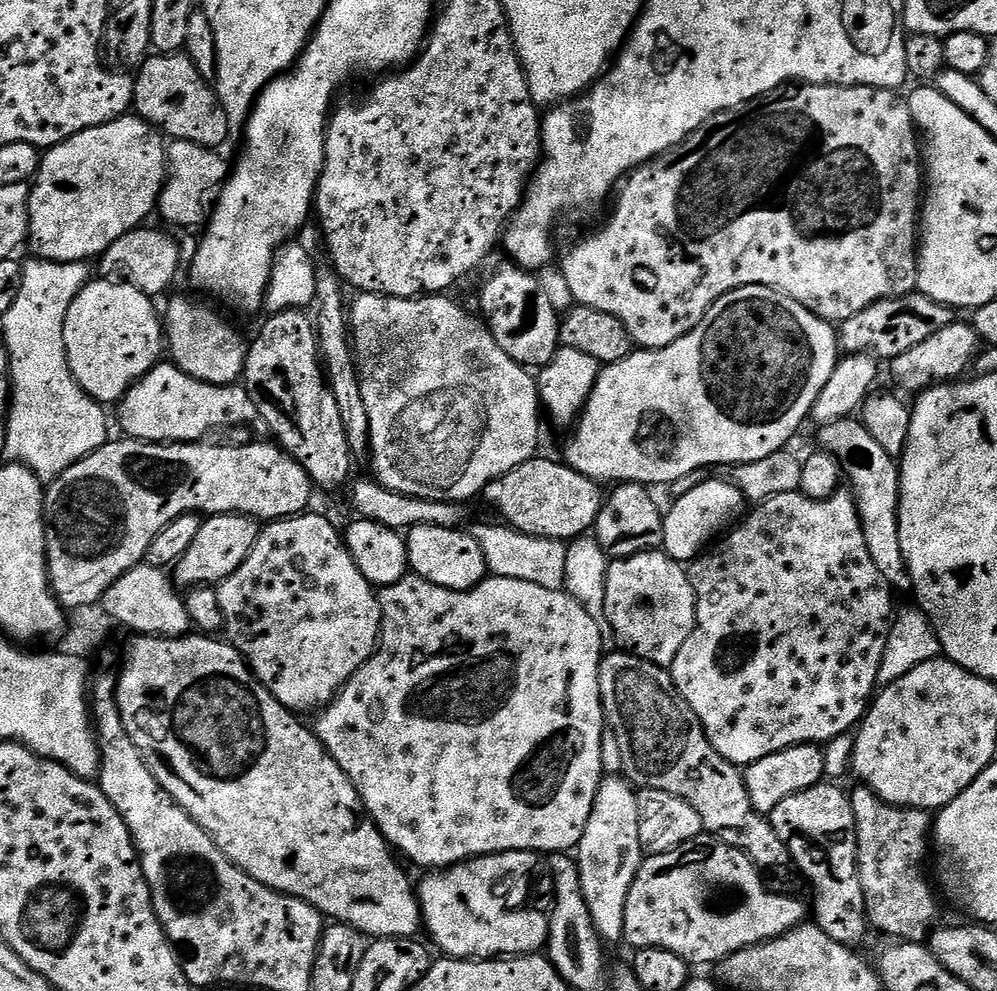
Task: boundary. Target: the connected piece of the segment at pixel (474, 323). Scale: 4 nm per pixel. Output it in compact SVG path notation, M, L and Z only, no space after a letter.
M362 292L362 293L359 293L359 295L357 295L357 296L356 296L356 297L355 297L355 298L356 298L356 299L357 299L357 300L356 300L356 301L354 301L354 302L353 302L353 304L352 304L352 301L351 301L351 304L350 304L350 341L351 341L351 346L352 346L352 348L353 348L353 349L354 349L354 355L355 355L355 359L356 359L356 360L357 360L357 361L358 361L358 369L359 369L359 378L360 378L360 389L361 389L361 390L362 390L362 402L366 402L366 414L370 414L370 436L371 436L371 438L372 438L372 442L371 442L371 445L370 445L370 457L371 457L371 456L372 456L372 466L373 466L373 468L374 468L374 469L375 469L375 470L376 470L376 472L377 472L377 474L376 474L376 473L375 473L375 475L376 475L376 476L377 476L377 477L378 477L378 480L379 480L379 483L381 483L381 484L383 484L383 485L384 485L384 487L385 487L385 488L389 488L389 490L390 490L390 491L392 491L392 492L401 492L401 493L402 493L402 494L406 494L406 495L407 495L407 496L417 496L417 497L418 497L418 498L422 498L422 499L423 499L423 500L447 500L447 501L449 501L449 502L465 502L465 501L464 501L464 500L468 500L468 499L470 499L470 498L471 498L471 496L477 496L477 497L479 497L479 496L480 496L480 495L481 495L481 493L483 493L483 490L484 490L484 487L485 487L485 486L486 486L486 485L487 485L487 484L488 484L488 483L489 483L489 482L491 482L491 481L492 481L492 480L497 480L497 479L498 479L498 478L502 478L502 477L503 477L503 476L505 476L505 475L506 475L506 474L510 474L510 470L514 470L514 469L515 469L515 468L517 468L517 467L518 467L518 466L522 466L522 465L523 465L523 464L525 464L525 463L526 463L526 462L527 462L527 461L528 461L528 460L530 460L530 459L533 459L533 457L535 457L535 456L536 456L536 455L537 455L537 452L536 452L536 447L538 447L538 446L539 446L539 444L540 444L540 412L541 412L541 416L542 416L542 405L541 405L541 403L540 403L540 389L539 389L539 387L538 387L538 380L537 380L537 377L536 377L536 376L535 376L535 375L533 375L533 373L532 373L532 372L531 372L531 371L529 371L529 369L527 369L527 368L525 368L525 367L524 367L524 365L522 365L522 364L519 364L519 363L518 363L518 362L514 362L514 358L510 358L510 354L506 354L506 350L502 350L502 346L498 346L498 342L497 342L497 341L496 341L496 339L495 339L495 338L494 338L494 334L493 334L493 333L492 333L492 332L491 332L491 331L490 331L490 330L489 330L489 329L488 329L488 325L487 325L487 323L485 323L485 321L484 321L484 320L483 320L483 319L481 319L481 317L480 317L480 316L479 316L479 315L476 315L476 316L477 316L477 317L476 317L476 316L471 316L471 314L470 314L470 313L468 313L468 312L467 312L467 310L466 310L466 309L464 309L464 308L463 308L463 306L462 306L462 305L460 305L460 304L459 304L459 302L458 302L458 301L456 301L456 300L451 300L451 298L450 298L450 297L451 297L451 295L448 295L448 294L425 294L425 295L423 295L423 296L421 296L421 297L419 297L419 298L413 298L413 299L410 299L410 300L407 300L407 299L406 299L406 298L398 298L398 297L397 297L397 296L383 296L383 295L382 295L382 294L374 294L374 293L373 293L373 292Z

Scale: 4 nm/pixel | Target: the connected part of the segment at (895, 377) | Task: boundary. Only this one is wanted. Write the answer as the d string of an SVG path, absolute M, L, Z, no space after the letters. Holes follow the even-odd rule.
M954 322L950 326L945 326L943 330L938 330L938 334L926 338L926 342L912 347L911 350L906 350L906 354L898 354L898 358L890 362L892 380L901 388L899 389L901 393L925 392L927 388L932 388L936 384L952 382L963 377L973 367L973 361L976 360L981 348L980 335L976 333L971 323ZM966 370L967 372L964 372Z

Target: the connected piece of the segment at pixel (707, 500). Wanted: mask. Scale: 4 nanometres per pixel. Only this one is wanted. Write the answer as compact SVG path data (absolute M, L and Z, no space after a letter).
M706 478L701 484L694 486L694 490L675 497L674 503L676 505L669 512L667 509L664 516L662 548L673 560L681 562L695 560L705 551L709 542L715 541L721 535L720 528L727 529L733 522L739 521L746 508L743 494L728 478L724 478L724 480Z

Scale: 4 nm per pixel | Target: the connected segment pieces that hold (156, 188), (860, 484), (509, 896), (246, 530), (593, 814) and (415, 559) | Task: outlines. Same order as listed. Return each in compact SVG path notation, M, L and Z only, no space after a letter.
M135 114L121 116L97 128L82 130L82 134L74 134L74 138L55 144L43 153L40 170L28 193L30 245L36 251L33 253L39 259L54 260L57 264L88 262L91 256L103 256L105 250L118 242L118 238L141 227L147 221L144 219L157 211L167 174L165 137Z
M849 418L833 424L825 424L819 429L823 451L841 461L846 469L846 484L860 511L860 525L866 538L866 550L874 558L874 566L886 578L893 589L911 589L912 579L904 566L902 542L898 538L900 525L900 466L871 437L859 419Z
M495 852L492 856L479 856L473 860L468 860L464 864L458 864L455 868L446 868L433 871L425 878L421 884L418 884L418 899L420 902L420 915L422 917L423 927L428 928L432 935L431 943L441 948L443 955L457 960L491 960L493 958L511 958L514 956L530 956L539 953L548 942L548 917L549 913L540 908L535 908L528 901L528 895L532 892L532 875L536 872L537 853L534 852Z
M239 514L208 516L198 530L190 550L174 566L174 580L181 589L199 588L201 586L218 586L227 576L234 574L238 566L250 554L260 536L261 525L253 517Z
M605 775L598 786L598 794L594 798L594 806L590 810L590 822L586 822L586 830L580 839L578 849L578 867L580 881L586 902L590 906L590 914L601 940L611 942L620 940L624 934L624 911L626 910L626 894L630 894L630 886L638 874L640 865L645 859L644 847L639 838L640 797L631 780L623 775Z
M420 524L407 533L406 539L409 569L426 582L434 582L434 586L455 592L469 592L486 579L490 566L486 562L482 546L472 537L471 531Z

